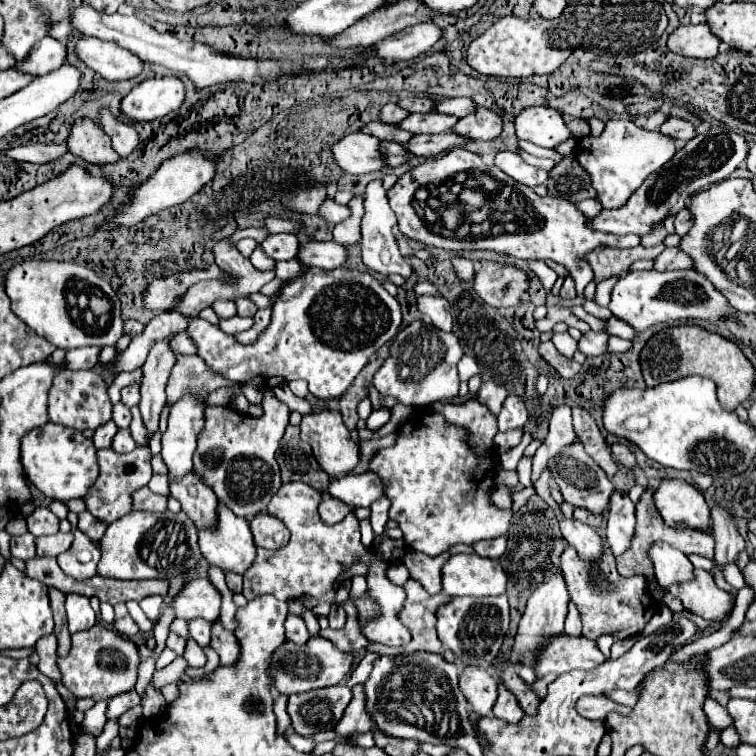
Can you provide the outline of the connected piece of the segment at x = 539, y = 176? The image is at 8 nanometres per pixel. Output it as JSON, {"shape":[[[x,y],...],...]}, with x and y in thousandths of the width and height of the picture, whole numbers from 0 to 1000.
{"shape":[[[663,200],[663,202],[657,202],[655,218],[657,218],[665,229],[671,229],[673,234],[679,234],[681,239],[687,239],[687,242],[692,242],[692,245],[697,245],[697,247],[710,247],[710,245],[721,242],[724,234],[726,234],[724,226],[710,224],[710,221],[694,216],[684,202],[676,202],[676,200]]]}

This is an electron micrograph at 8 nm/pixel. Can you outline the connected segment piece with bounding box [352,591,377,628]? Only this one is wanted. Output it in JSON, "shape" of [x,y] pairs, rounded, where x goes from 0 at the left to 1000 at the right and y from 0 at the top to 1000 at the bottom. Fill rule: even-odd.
{"shape":[[[483,782],[478,790],[467,792],[466,795],[475,810],[476,831],[479,831],[480,827],[485,824],[485,821],[493,819],[493,816],[499,816],[499,800],[496,800],[495,795],[491,795],[491,792],[488,792],[485,782]]]}

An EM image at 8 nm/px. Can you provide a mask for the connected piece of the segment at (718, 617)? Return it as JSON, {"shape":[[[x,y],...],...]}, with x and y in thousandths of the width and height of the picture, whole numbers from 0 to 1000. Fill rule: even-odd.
{"shape":[[[919,753],[919,769],[906,774],[890,774],[885,784],[898,790],[903,803],[917,813],[946,824],[959,821],[972,803],[972,787],[951,779],[940,758],[927,753]]]}

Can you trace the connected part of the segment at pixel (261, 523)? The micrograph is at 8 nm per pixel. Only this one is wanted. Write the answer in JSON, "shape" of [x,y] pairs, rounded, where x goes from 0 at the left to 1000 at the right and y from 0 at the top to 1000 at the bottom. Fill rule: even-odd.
{"shape":[[[343,679],[332,687],[332,705],[340,724],[348,726],[369,726],[382,716],[380,697],[361,681]]]}

